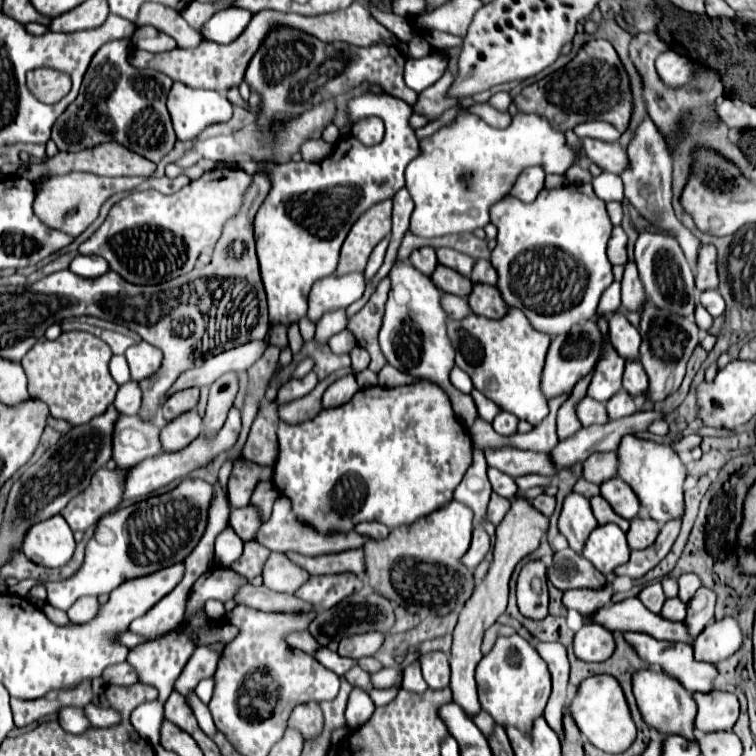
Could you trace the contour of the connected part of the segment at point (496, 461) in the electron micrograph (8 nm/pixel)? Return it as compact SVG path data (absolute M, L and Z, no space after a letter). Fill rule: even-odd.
M487 447L485 459L489 467L497 467L499 471L511 475L513 479L529 473L539 475L555 475L557 469L551 465L547 453L521 451L517 447Z

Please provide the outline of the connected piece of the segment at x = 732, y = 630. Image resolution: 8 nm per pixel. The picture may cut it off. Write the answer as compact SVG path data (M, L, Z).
M725 617L721 621L713 621L703 629L703 633L695 639L695 659L705 663L721 663L737 653L743 645L743 631L735 617Z

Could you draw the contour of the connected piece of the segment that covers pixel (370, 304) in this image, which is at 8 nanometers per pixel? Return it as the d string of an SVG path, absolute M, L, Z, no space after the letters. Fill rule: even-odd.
M385 277L379 283L379 287L375 289L375 293L371 295L371 299L367 301L367 305L359 313L355 313L349 319L349 325L347 325L347 329L353 333L357 343L363 349L369 351L369 355L371 355L371 371L375 371L375 373L379 373L381 367L387 363L383 353L379 351L377 333L379 333L379 327L381 327L389 287L391 287L391 281L389 281L389 277Z

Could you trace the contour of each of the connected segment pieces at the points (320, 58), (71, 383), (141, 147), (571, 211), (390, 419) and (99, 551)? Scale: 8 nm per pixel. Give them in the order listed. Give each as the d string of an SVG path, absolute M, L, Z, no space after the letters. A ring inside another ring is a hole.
M275 25L275 27L271 27L271 31L263 39L263 43L259 45L255 57L249 61L247 71L245 71L245 81L249 83L249 87L253 85L253 89L261 95L263 113L257 117L257 123L265 125L265 123L271 123L277 119L297 115L321 101L329 101L335 95L349 89L351 85L359 85L363 81L379 83L385 93L391 93L391 95L407 101L409 105L415 105L417 93L411 91L409 87L405 87L403 65L405 65L405 59L397 47L375 45L375 47L365 49L365 47L355 47L355 45L347 45L347 43L325 43L325 41L317 41L317 37L311 37L309 33L303 33L301 29L291 29L289 25Z
M69 331L61 333L55 341L37 341L31 351L21 359L21 365L29 379L29 395L47 403L51 417L63 419L69 425L83 425L93 417L107 411L115 401L119 385L109 373L109 361L113 353L107 343L91 333Z
M107 41L91 59L79 97L55 121L51 139L59 151L83 151L95 145L115 141L141 157L159 163L175 145L177 137L167 111L167 93L171 79L153 69L135 69L127 65L127 49L131 41Z
M567 185L561 189L543 189L535 203L523 203L511 195L491 207L491 223L497 227L497 247L491 253L491 263L495 267L511 267L517 257L525 253L525 271L497 271L497 289L501 291L507 305L521 309L537 331L559 335L567 333L571 325L593 319L597 315L599 299L603 291L613 283L611 263L605 255L607 241L611 237L611 221L605 211L605 201L601 201L591 185Z
M419 379L417 383L403 385L403 387L393 387L393 389L381 389L381 387L361 389L359 393L355 393L355 397L349 403L345 403L341 407L335 407L335 409L323 409L311 421L305 421L301 425L279 423L277 439L279 439L279 457L277 457L277 463L273 467L273 483L279 491L279 495L291 501L293 519L299 521L299 523L305 523L307 527L315 529L321 535L349 533L349 531L355 529L355 525L359 525L363 521L379 521L379 523L387 525L389 529L397 529L401 525L411 525L417 519L441 509L443 505L447 505L453 499L455 487L461 483L467 467L471 465L471 451L473 451L473 441L471 441L467 429L457 421L447 393L437 383L433 383L429 379Z
M183 479L181 485L165 495L127 505L115 513L107 513L93 539L87 543L81 569L63 581L45 583L47 603L67 611L79 597L109 595L117 585L135 577L147 577L159 569L181 563L199 543L207 525L207 507L213 487L201 479ZM125 531L125 535L123 535Z

